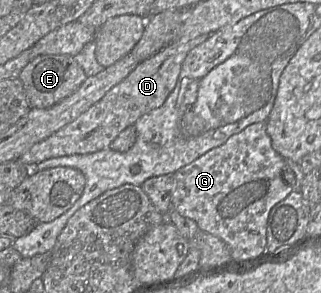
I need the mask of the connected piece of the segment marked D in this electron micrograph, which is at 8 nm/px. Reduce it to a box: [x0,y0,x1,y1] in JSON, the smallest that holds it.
[18,35,209,167]

